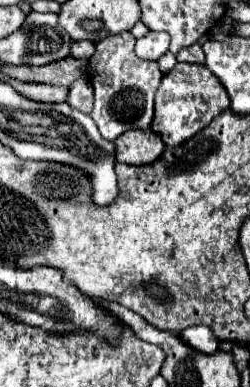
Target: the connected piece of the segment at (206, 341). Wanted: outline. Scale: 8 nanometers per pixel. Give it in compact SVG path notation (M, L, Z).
M194 325L194 327L186 327L178 333L178 337L190 345L192 349L200 351L200 353L206 353L206 355L212 355L218 351L218 341L214 339L214 333L208 329L208 327L202 327L202 325Z

